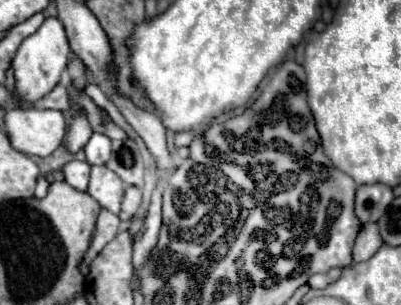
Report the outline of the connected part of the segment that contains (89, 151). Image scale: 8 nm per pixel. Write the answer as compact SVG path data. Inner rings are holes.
M93 133L83 151L89 165L105 165L111 157L111 139L107 135Z

